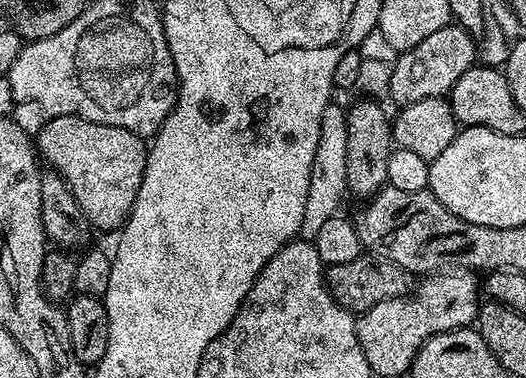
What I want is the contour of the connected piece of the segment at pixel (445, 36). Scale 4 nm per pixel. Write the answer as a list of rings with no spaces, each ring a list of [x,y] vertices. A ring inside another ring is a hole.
[[[451,23],[440,27],[440,31],[428,35],[428,39],[421,43],[416,43],[416,47],[399,52],[397,57],[398,62],[394,61],[392,65],[388,97],[395,101],[395,106],[401,107],[420,103],[420,99],[446,97],[456,79],[460,79],[464,71],[474,68],[476,41],[467,29]]]

